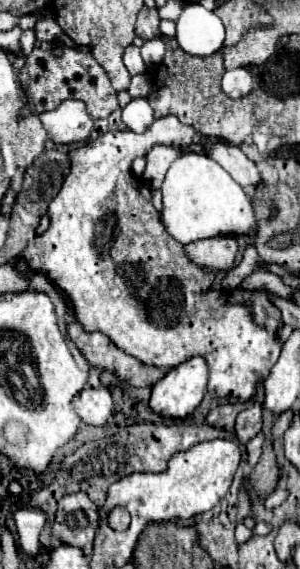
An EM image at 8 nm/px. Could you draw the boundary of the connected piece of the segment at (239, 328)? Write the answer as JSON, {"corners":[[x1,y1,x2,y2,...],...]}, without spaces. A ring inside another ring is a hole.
{"corners":[[166,115,156,119,146,133,138,135,132,131,112,131,100,135,82,149,70,151,70,175,48,207,50,227,44,235,34,237,28,243,24,255,30,269,44,273,68,295,76,321,88,333,100,331,108,335,116,347,144,365,164,369,172,369,178,363,200,355,206,359,210,369,210,397,236,397,248,401,256,395,258,379,264,379,280,357,282,345,278,333,256,325,252,309,246,303,230,305,226,291,210,291,212,279,206,277,206,269,190,261,182,243,166,235,152,205,150,187,146,187,146,183,130,171,132,159,146,155,146,151,154,145,186,147,190,143,206,143,206,139,206,135,182,125,174,115]]}

